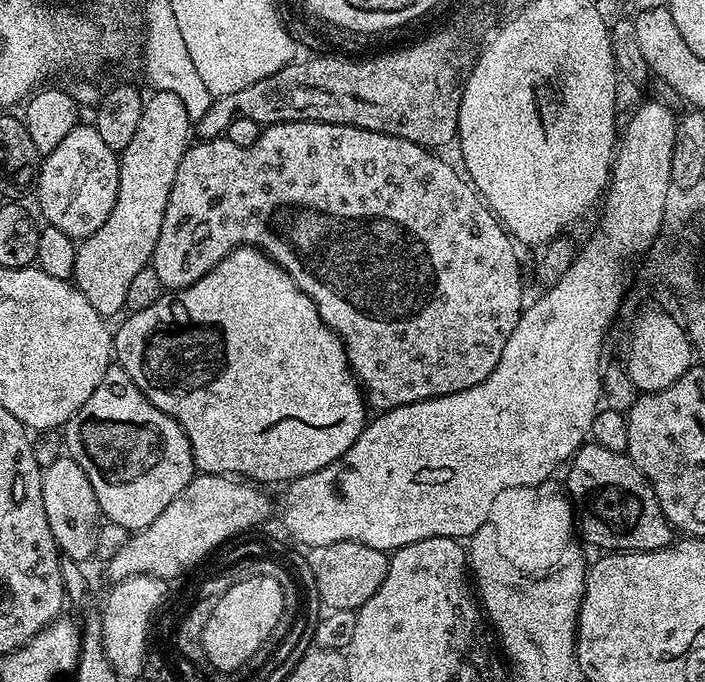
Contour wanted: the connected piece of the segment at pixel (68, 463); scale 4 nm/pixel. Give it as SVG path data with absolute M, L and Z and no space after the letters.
M62 454L58 459L42 469L42 506L46 506L46 522L54 534L54 542L63 555L77 562L85 562L96 552L96 531L102 525L102 513L94 486L86 478L86 470L74 462L74 458Z

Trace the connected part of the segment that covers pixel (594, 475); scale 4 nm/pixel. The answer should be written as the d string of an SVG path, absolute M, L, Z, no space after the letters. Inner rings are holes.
M585 442L572 455L566 471L568 471L568 489L566 489L566 495L574 505L574 516L578 521L578 536L585 545L593 544L594 547L604 548L600 550L607 550L608 552L653 552L659 548L666 548L669 544L673 543L674 529L672 525L668 523L668 519L662 514L662 506L658 502L654 490L649 486L647 478L636 469L634 462L628 455L622 452L615 452L614 450L606 450L606 446L595 442Z

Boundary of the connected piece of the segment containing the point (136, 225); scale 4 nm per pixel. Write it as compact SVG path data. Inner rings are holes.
M153 91L151 95L144 100L134 136L118 156L120 177L114 208L106 222L94 234L81 239L76 249L72 280L86 302L105 318L119 317L125 311L130 281L138 270L149 267L158 234L162 234L162 218L174 186L174 174L178 174L178 166L188 153L188 132L190 136L194 128L177 94Z

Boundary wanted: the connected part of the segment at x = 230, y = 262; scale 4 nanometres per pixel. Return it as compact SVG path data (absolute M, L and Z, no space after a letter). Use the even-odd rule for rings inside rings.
M245 246L234 249L229 256L222 258L222 262L215 264L205 276L198 278L198 282L194 282L189 288L162 294L154 303L146 306L146 310L125 315L120 322L120 329L117 327L114 332L114 356L119 367L124 368L126 374L130 374L138 390L142 390L142 394L146 394L146 398L154 402L158 410L170 414L170 418L174 418L174 422L182 426L192 447L197 473L243 478L260 486L276 484L279 480L291 482L300 476L314 474L330 466L330 462L334 462L339 456L344 456L346 450L354 446L369 419L370 412L366 407L363 391L360 383L356 381L352 367L348 364L348 355L338 334L330 330L326 322L322 322L314 302L302 290L298 290L294 278L290 278L290 274L280 269L259 248Z

